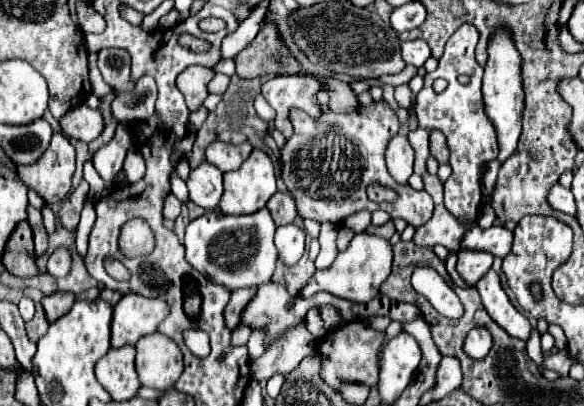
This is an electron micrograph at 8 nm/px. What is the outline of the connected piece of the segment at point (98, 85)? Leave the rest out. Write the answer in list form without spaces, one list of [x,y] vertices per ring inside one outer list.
[[[91,54],[89,56],[89,74],[91,74],[91,84],[93,84],[93,94],[95,96],[107,96],[111,92],[111,88],[103,82],[101,74],[99,74],[99,68],[97,68],[97,56]]]

